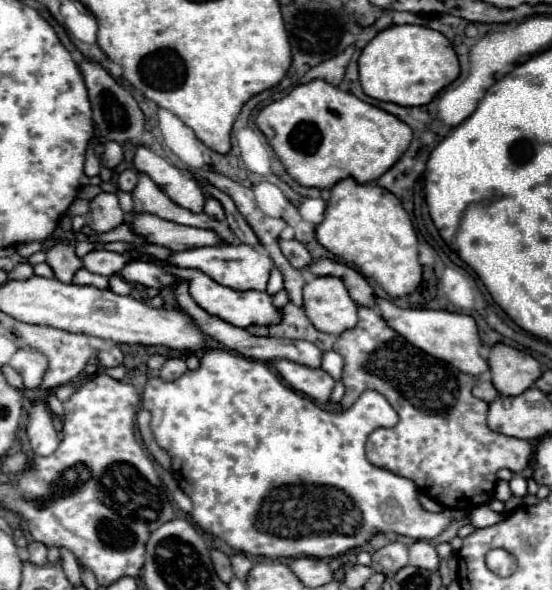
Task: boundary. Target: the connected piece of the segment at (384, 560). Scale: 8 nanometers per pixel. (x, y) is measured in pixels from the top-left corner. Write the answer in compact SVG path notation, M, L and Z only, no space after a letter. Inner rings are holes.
M394 540L372 554L372 568L382 574L394 574L408 564L408 546Z

